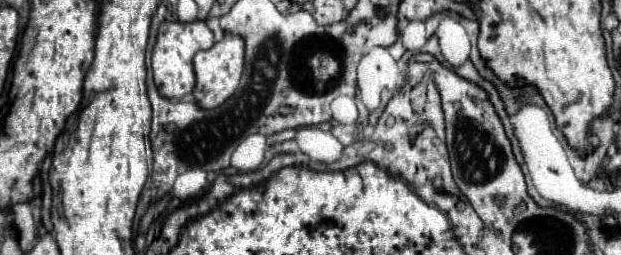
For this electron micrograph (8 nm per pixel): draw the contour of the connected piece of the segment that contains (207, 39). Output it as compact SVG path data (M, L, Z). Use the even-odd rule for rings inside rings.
M164 21L158 29L158 39L152 49L152 71L154 71L154 83L164 97L176 97L182 99L184 95L192 93L194 89L194 67L192 59L200 49L210 49L214 45L214 35L208 29L206 21L192 21L192 23L180 23L180 21Z

